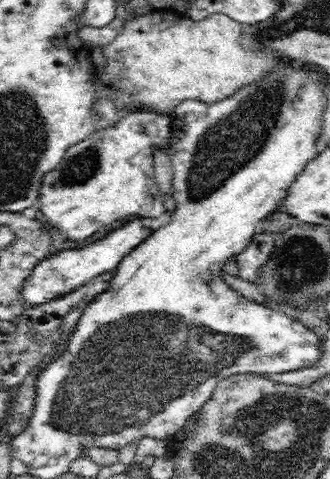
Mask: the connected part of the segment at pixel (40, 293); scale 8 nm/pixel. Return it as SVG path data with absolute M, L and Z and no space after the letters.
M163 216L160 217L137 217L124 223L118 229L110 232L103 239L90 243L79 249L64 249L52 252L51 256L43 258L31 272L31 275L23 282L21 299L28 310L30 306L41 305L46 301L63 297L74 289L87 283L90 279L113 273L121 263L123 257L131 253L142 241L158 231L163 225Z

